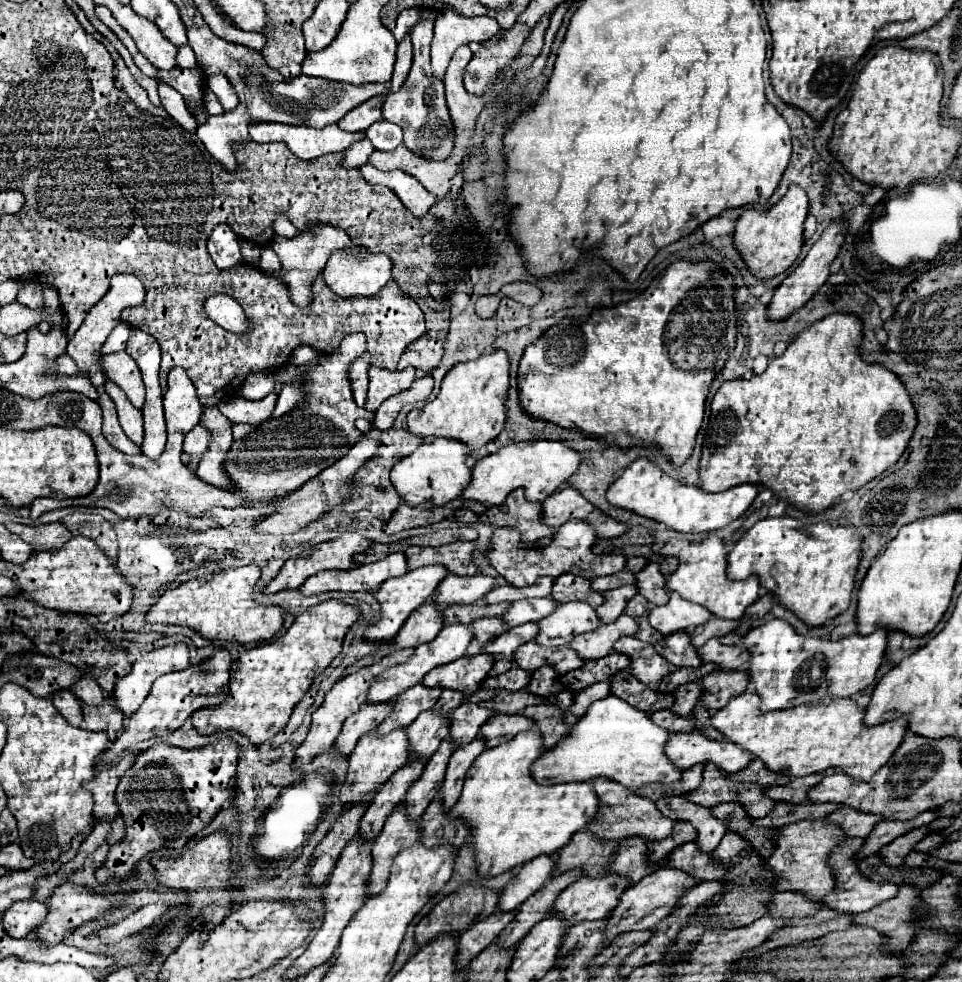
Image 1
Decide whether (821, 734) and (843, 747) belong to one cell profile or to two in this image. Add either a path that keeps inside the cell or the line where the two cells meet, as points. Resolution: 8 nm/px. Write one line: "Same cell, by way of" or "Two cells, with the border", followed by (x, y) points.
Same cell, by way of (832, 743)

